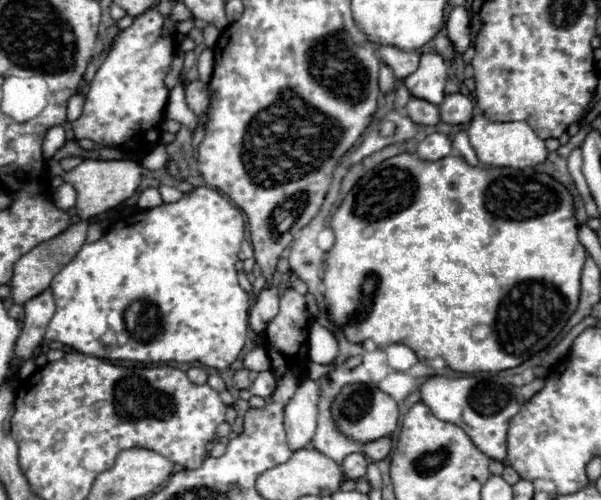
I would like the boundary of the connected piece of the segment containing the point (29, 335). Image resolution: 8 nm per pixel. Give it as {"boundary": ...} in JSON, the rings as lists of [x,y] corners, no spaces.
{"boundary":[[[47,288],[39,296],[27,300],[23,304],[25,308],[25,320],[23,320],[23,330],[17,340],[17,356],[19,360],[27,360],[33,352],[35,346],[41,344],[45,328],[55,314],[55,298],[53,292]]]}

